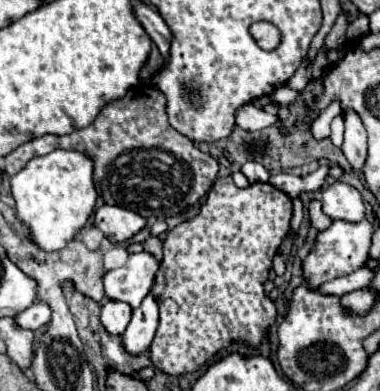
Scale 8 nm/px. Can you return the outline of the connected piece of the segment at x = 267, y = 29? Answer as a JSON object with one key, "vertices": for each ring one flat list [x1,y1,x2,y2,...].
{"vertices":[[260,21,260,23,254,23,250,27,250,33,254,35,254,39,258,41,258,45,262,49,276,49,278,43,280,43,280,31,272,25,272,23,266,23,266,21]]}

